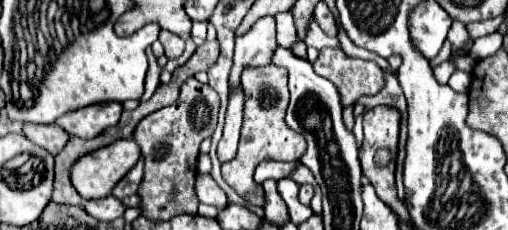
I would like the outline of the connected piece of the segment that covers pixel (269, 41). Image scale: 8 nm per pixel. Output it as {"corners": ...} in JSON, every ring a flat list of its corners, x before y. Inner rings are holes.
{"corners":[[274,17,258,19,250,31,236,37,236,51,234,51,234,65,230,71,228,85,234,91,240,87,240,75,244,67,268,65,272,51,276,49,276,23]]}

